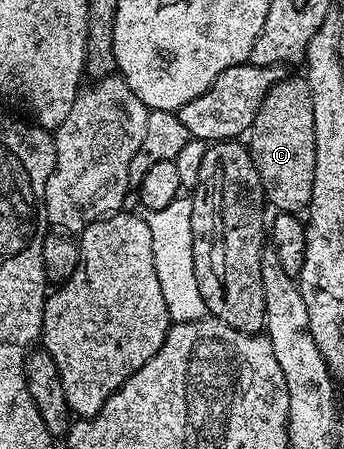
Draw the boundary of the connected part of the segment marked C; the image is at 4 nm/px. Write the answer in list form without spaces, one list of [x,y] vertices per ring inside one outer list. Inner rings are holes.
[[[285,77],[272,86],[254,117],[246,146],[252,164],[258,169],[265,200],[271,206],[273,203],[277,212],[296,213],[311,204],[314,189],[314,105],[310,101],[307,78]]]

